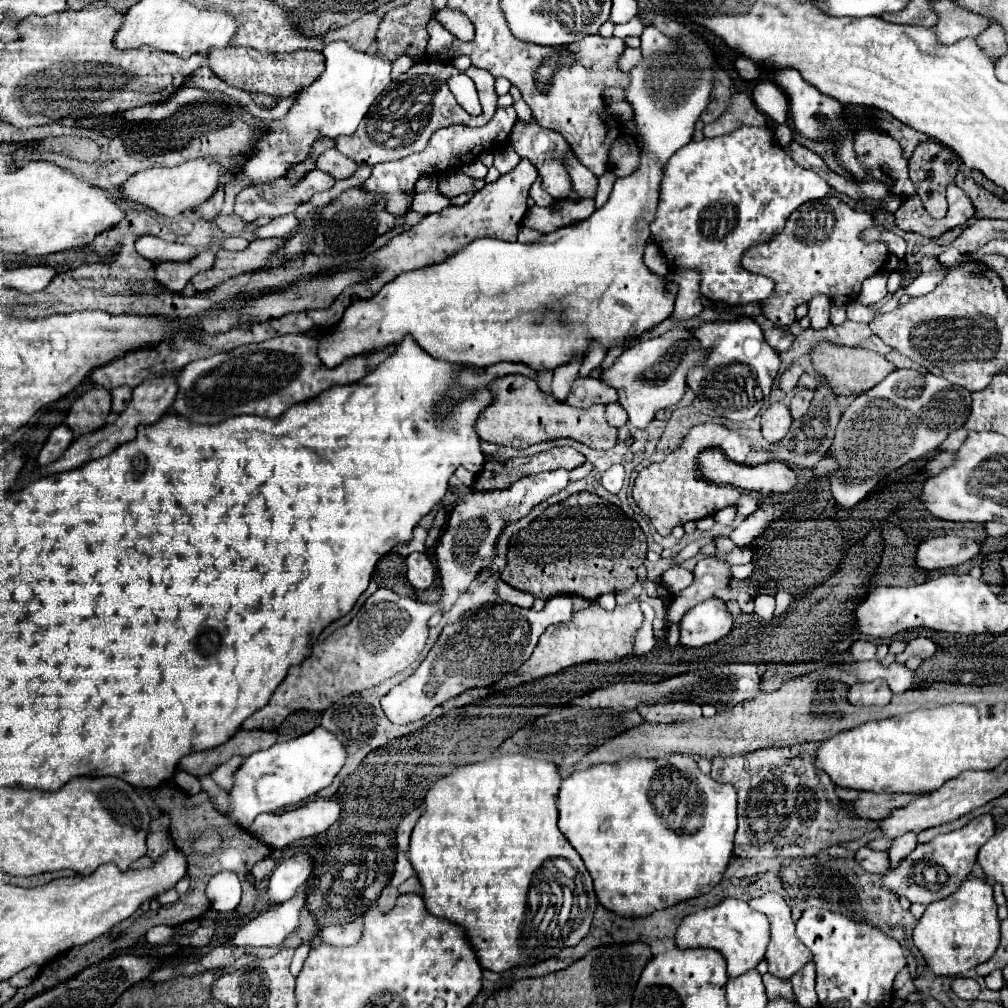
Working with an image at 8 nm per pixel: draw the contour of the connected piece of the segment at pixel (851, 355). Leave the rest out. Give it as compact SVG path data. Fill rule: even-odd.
M819 342L811 348L811 362L815 372L821 376L821 384L829 386L837 396L839 394L863 394L875 384L879 384L885 376L889 376L895 366L887 362L883 356L877 352L869 352L863 348L849 348L849 346L837 346L831 342Z

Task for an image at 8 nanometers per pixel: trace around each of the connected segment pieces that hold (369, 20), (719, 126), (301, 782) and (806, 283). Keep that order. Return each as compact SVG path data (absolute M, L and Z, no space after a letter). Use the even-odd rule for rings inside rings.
M373 12L365 14L363 18L359 18L357 22L349 24L349 26L343 26L343 28L337 28L337 30L331 30L325 38L325 42L335 42L335 40L345 40L347 44L351 44L355 50L359 52L365 52L371 42L375 40L375 32L377 32L377 26L379 26L381 18Z
M735 94L731 98L731 106L729 110L715 122L707 124L703 128L703 134L707 138L713 138L713 136L723 136L727 132L733 132L737 126L743 126L743 124L753 124L753 126L765 126L765 116L757 110L757 106L753 104L753 100L745 94Z
M317 726L299 738L277 742L269 750L251 754L235 774L235 788L231 790L233 812L227 818L235 826L249 828L255 816L261 812L281 812L287 806L291 808L305 802L309 796L331 786L333 778L343 768L345 758L345 746L323 726Z
M835 196L801 204L771 242L751 246L741 258L741 266L747 272L769 276L775 282L771 296L759 304L763 316L775 326L789 326L795 322L795 308L817 294L825 294L831 300L837 296L855 300L863 280L879 272L887 258L885 244L861 240L863 230L871 226L873 216L869 212L855 210ZM831 214L835 216L833 228Z

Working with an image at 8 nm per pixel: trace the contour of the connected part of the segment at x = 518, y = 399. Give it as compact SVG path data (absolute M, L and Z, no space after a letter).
M521 374L495 378L489 390L493 394L493 402L483 408L479 420L475 422L475 432L485 442L493 442L497 446L513 446L517 450L555 438L573 438L595 450L609 450L617 444L617 428L611 428L607 420L603 420L605 406L591 406L581 410L547 396L539 396L537 384Z

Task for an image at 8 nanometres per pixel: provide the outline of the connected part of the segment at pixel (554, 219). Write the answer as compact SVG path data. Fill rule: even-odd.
M561 198L561 200L555 200L549 208L541 208L541 206L529 208L525 216L525 226L541 234L549 234L565 226L571 226L575 222L581 222L589 218L593 212L595 212L593 200L571 202L567 198Z

